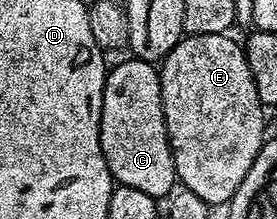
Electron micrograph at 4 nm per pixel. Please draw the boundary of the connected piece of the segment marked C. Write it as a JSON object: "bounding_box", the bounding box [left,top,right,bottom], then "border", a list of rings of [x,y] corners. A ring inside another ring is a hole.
{"bounding_box":[100,58,175,198],"border":[[[129,58],[123,64],[109,69],[104,82],[104,106],[100,118],[100,146],[108,162],[108,170],[121,186],[132,186],[132,190],[144,190],[144,194],[164,198],[175,184],[174,159],[162,105],[162,77],[151,61]]]}

